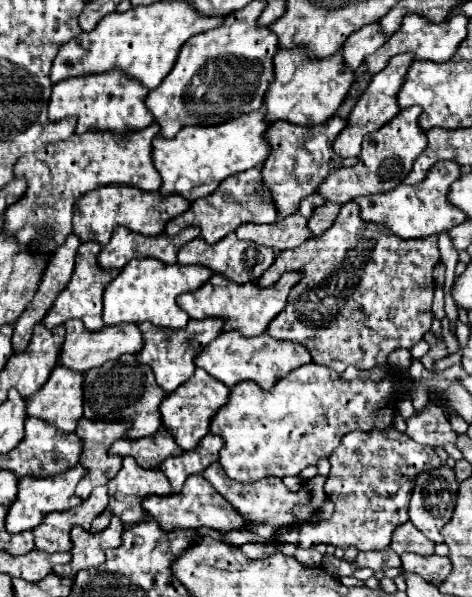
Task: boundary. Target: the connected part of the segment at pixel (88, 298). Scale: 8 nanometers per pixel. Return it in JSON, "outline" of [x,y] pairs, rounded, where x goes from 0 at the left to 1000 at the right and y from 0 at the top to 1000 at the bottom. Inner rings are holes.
{"outline":[[[178,405],[178,409],[165,415],[153,469],[148,469],[144,479],[127,489],[127,496],[119,499],[119,509],[102,519],[102,526],[97,526],[93,536],[89,536],[89,543],[93,543],[102,553],[136,543],[136,539],[148,536],[148,533],[174,536],[186,553],[212,553],[212,549],[220,546],[220,539],[216,539],[216,489],[220,489],[220,482],[229,479],[229,472],[250,462],[250,452],[216,452],[216,449],[208,446],[208,439],[203,439],[208,422],[212,422],[212,409],[203,409],[203,405]]]}

